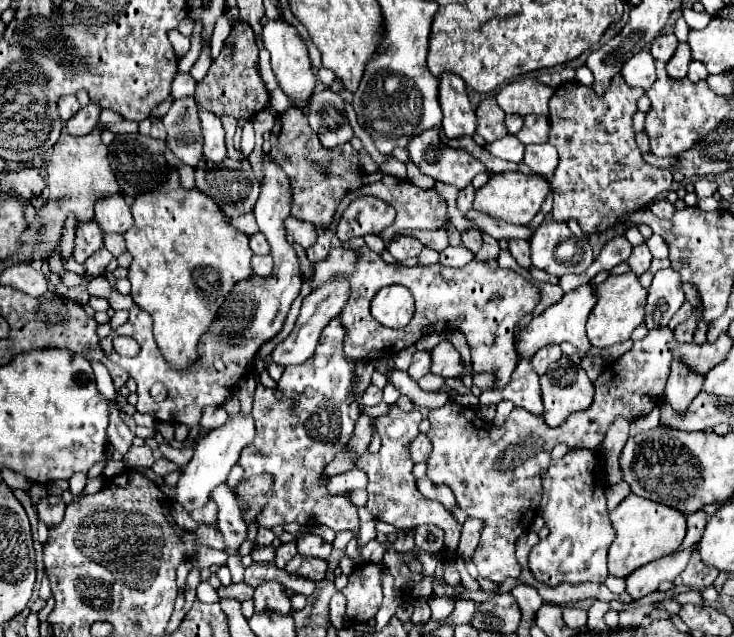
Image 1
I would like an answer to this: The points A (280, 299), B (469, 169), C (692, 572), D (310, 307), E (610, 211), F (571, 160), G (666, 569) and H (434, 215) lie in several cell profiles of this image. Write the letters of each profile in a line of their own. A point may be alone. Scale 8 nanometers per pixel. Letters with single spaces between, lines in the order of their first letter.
A
B
C
D
E F
G
H

